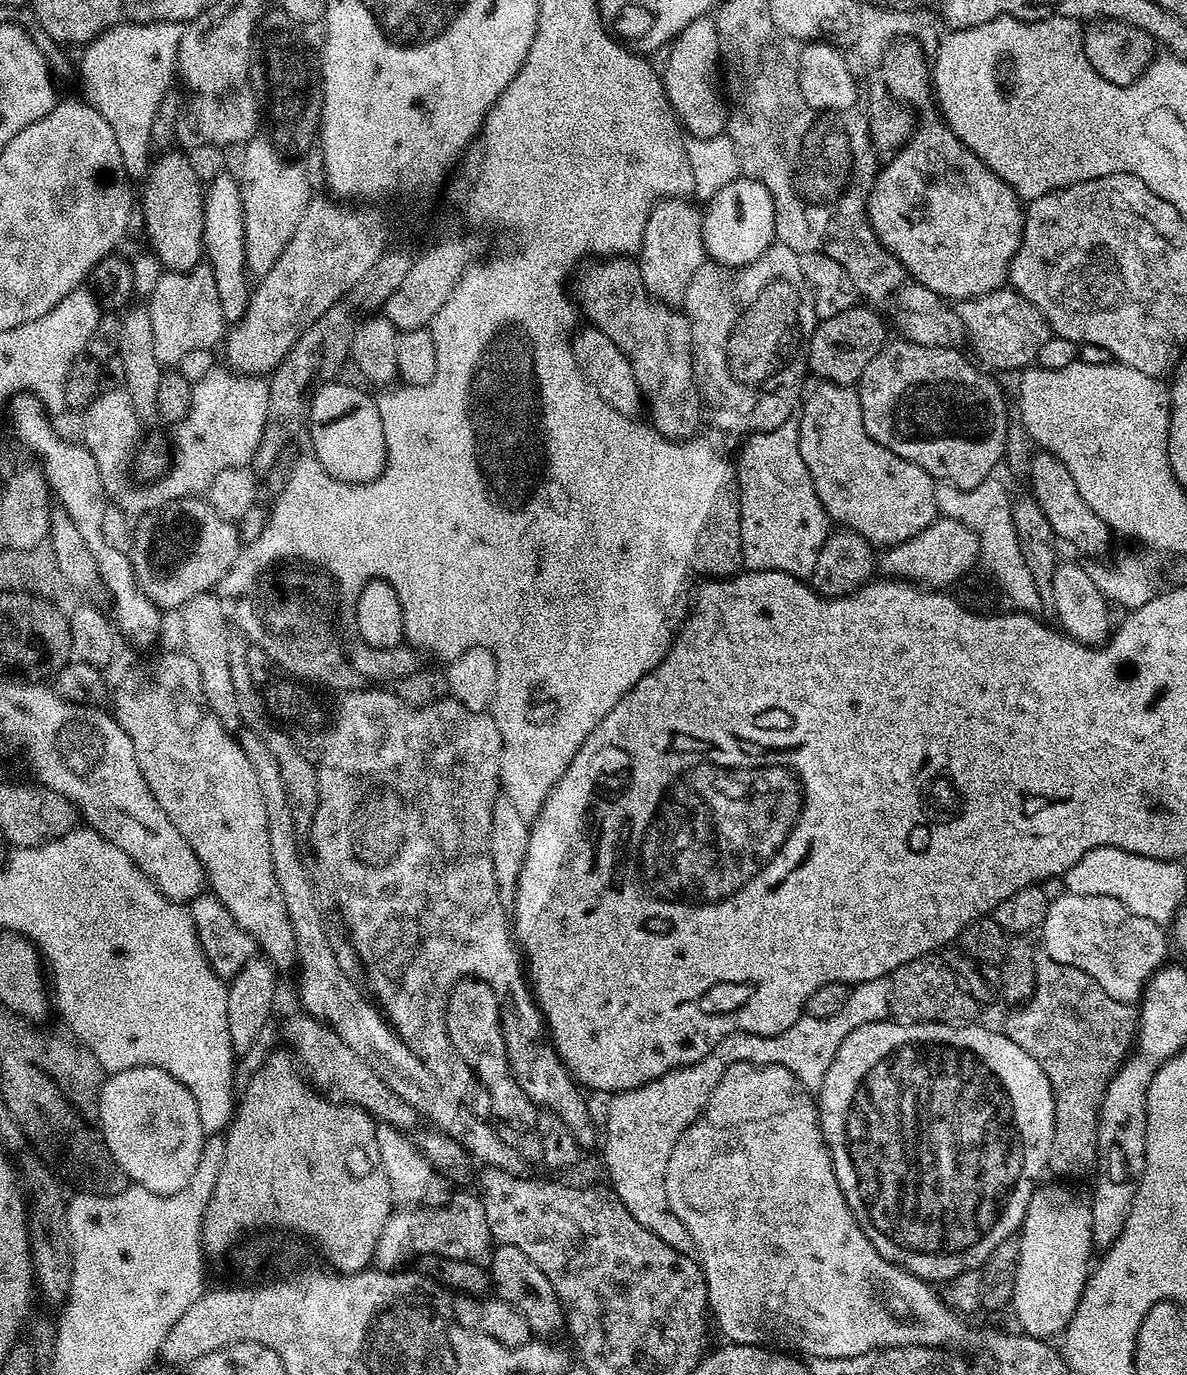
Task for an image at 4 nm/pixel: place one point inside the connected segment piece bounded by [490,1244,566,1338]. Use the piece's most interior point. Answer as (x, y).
(538, 1302)

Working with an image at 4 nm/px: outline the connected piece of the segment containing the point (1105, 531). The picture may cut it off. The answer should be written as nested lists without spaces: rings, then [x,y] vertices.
[[[1042,450],[1033,455],[1028,482],[1032,484],[1031,493],[1038,501],[1039,508],[1049,519],[1057,539],[1063,543],[1068,542],[1088,556],[1096,556],[1092,558],[1103,557],[1100,555],[1107,550],[1110,538],[1112,539],[1111,528],[1083,501],[1070,470],[1067,470],[1056,456]]]

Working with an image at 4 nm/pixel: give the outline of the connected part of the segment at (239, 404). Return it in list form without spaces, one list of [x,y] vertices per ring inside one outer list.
[[[213,366],[206,378],[192,385],[190,414],[175,425],[176,453],[171,453],[168,471],[159,480],[141,483],[141,488],[118,489],[117,502],[135,514],[153,512],[169,500],[207,493],[210,482],[221,470],[248,466],[266,423],[268,385],[267,379],[241,376],[227,367]]]

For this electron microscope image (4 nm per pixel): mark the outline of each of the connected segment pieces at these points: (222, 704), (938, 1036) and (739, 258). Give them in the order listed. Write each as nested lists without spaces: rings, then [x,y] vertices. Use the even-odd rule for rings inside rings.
[[[215,591],[203,592],[179,609],[180,632],[184,635],[183,651],[194,658],[198,678],[208,709],[222,722],[227,732],[235,733],[241,727],[240,703],[234,694],[234,678],[230,678],[230,616],[224,613],[225,601]]]
[[[892,1018],[871,1020],[866,1026],[858,1026],[858,1030],[846,1034],[846,1042],[838,1046],[838,1054],[834,1054],[834,1062],[830,1062],[830,1070],[826,1070],[826,1078],[818,1093],[820,1129],[824,1135],[824,1144],[832,1156],[838,1186],[858,1226],[866,1234],[866,1238],[870,1238],[882,1258],[906,1269],[920,1280],[929,1282],[947,1282],[966,1270],[979,1268],[986,1262],[986,1258],[990,1258],[990,1250],[994,1250],[998,1242],[1002,1242],[1007,1236],[1017,1235],[1020,1225],[1024,1223],[1032,1192],[1041,1179],[1039,1176],[1048,1168],[1048,1155],[1054,1138],[1054,1094],[1050,1078],[1046,1078],[1042,1066],[1038,1066],[1038,1062],[1034,1062],[1034,1058],[1030,1058],[1030,1054],[1026,1054],[1026,1050],[1022,1050],[1018,1042],[1010,1042],[1003,1031],[991,1032],[978,1025],[976,1022],[897,1022]]]
[[[746,175],[718,190],[718,194],[714,194],[703,209],[702,238],[709,261],[730,267],[742,267],[754,262],[776,240],[774,198],[770,190],[766,190],[762,182],[751,180]]]

